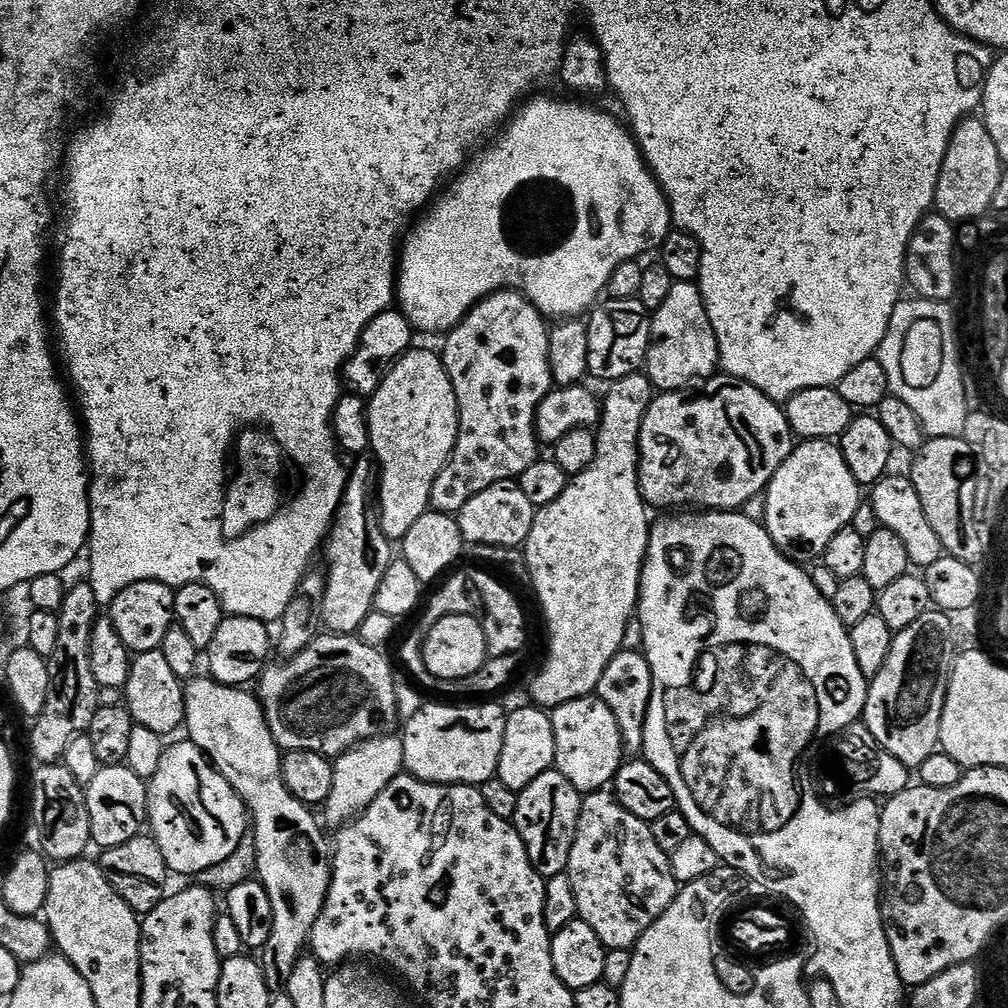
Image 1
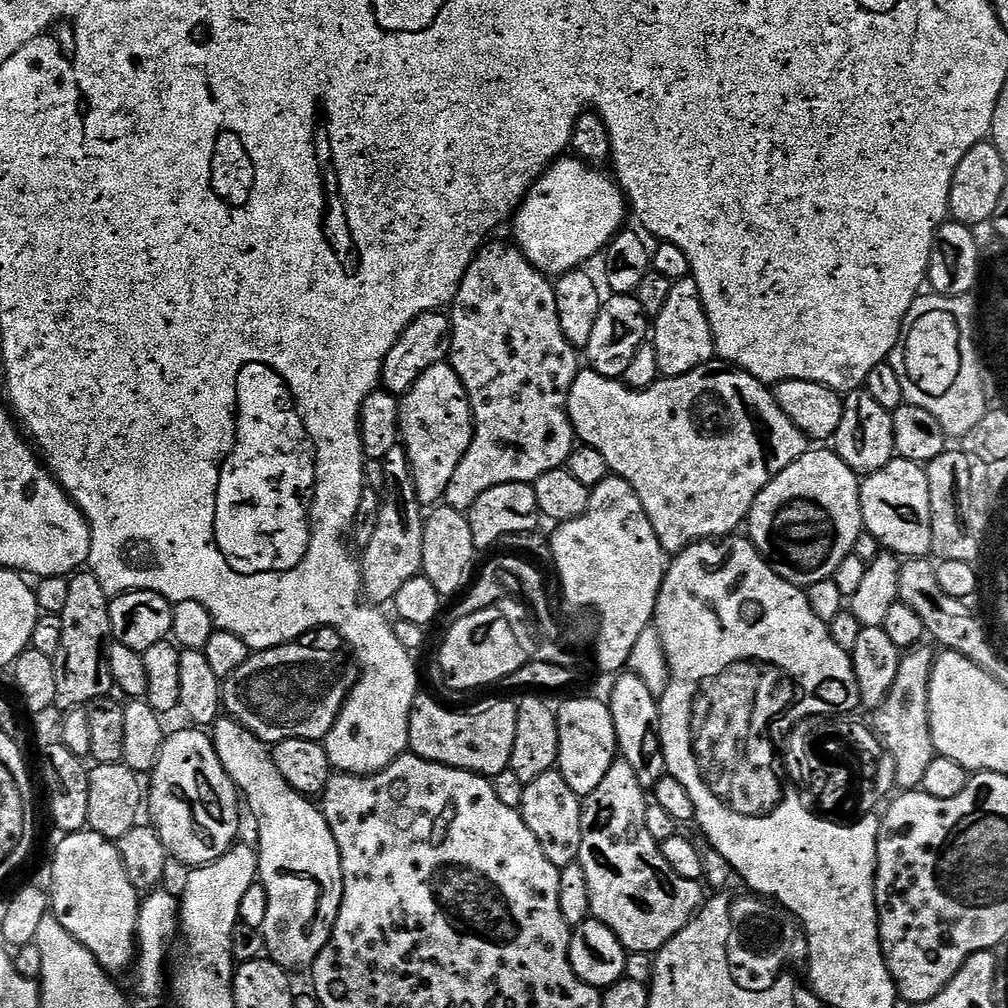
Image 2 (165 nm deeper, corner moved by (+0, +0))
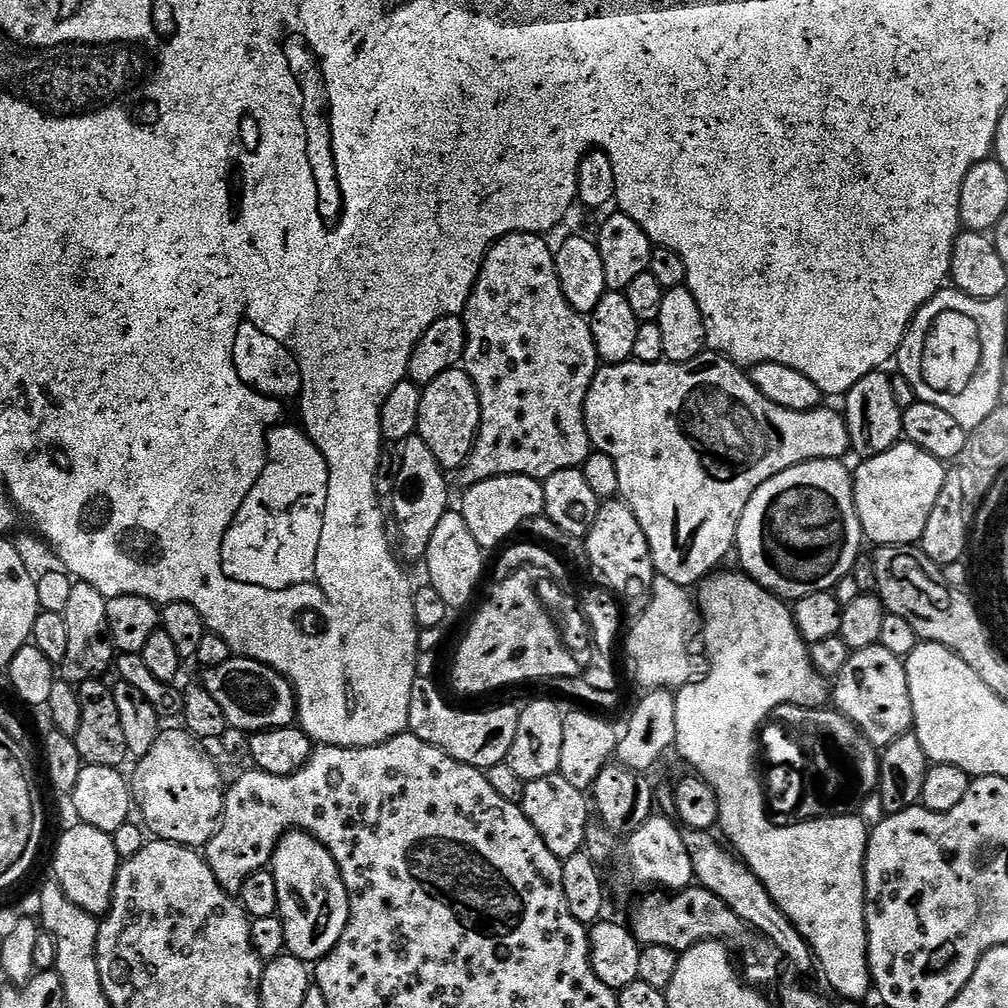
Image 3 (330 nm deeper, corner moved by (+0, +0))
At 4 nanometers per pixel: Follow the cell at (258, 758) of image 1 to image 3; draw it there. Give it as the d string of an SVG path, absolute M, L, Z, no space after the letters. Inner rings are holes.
M288 830L272 855L270 870L274 874L274 882L278 882L278 915L286 926L287 955L305 962L329 956L337 942L345 939L354 907L344 885L344 876L330 850L326 850L326 846L308 832Z

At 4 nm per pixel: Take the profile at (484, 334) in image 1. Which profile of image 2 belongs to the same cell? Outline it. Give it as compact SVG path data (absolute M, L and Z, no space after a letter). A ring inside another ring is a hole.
M489 243L476 253L472 265L466 270L466 274L456 290L456 298L450 305L452 322L450 363L460 381L464 383L464 388L468 391L468 401L472 403L472 441L462 458L462 462L458 462L458 470L454 470L454 478L450 478L450 486L446 486L443 503L447 507L463 513L467 513L468 509L474 506L474 502L478 502L478 498L482 498L482 494L486 494L486 490L490 490L494 486L532 484L542 474L565 467L573 448L577 447L578 444L576 431L572 429L572 423L568 417L568 395L570 394L570 386L574 386L574 378L580 373L582 360L580 361L576 357L579 356L577 349L573 348L571 342L566 338L566 334L562 330L562 322L558 322L558 302L556 301L556 289L553 281L544 273L539 272L521 254L515 243L491 244Z

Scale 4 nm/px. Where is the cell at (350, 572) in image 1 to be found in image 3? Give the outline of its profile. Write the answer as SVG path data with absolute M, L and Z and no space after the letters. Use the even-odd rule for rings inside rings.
M418 434L404 441L404 465L400 468L400 477L396 480L396 492L404 496L397 506L396 512L400 515L400 540L404 543L404 552L412 560L423 561L430 546L430 537L438 522L450 511L448 504L448 480L445 469L440 467L438 458L426 446L426 442Z

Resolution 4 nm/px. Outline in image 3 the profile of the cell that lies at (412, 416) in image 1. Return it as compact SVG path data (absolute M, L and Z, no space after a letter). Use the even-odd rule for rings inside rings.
M457 366L434 378L434 382L423 385L423 390L422 410L416 427L418 435L424 439L426 446L430 446L441 468L463 469L480 432L480 399L474 382L463 367Z

